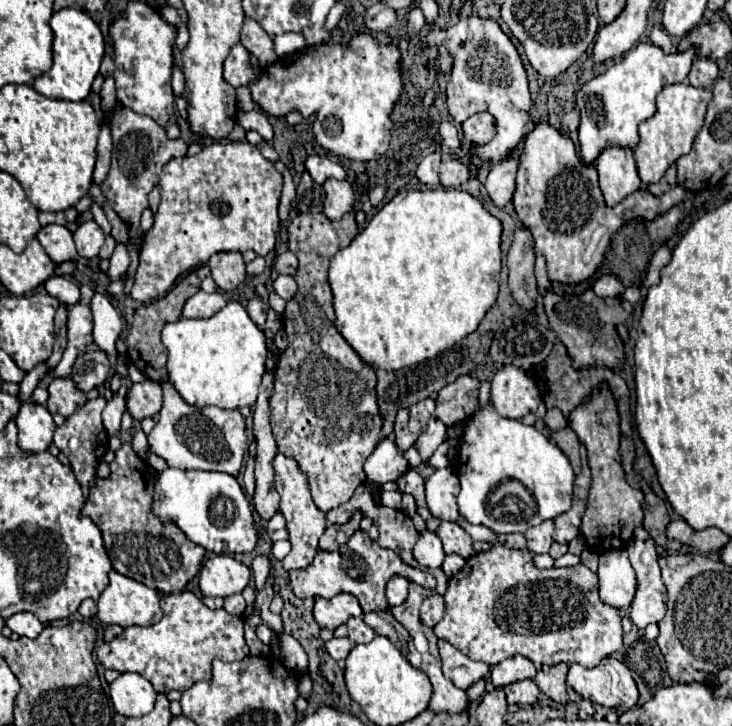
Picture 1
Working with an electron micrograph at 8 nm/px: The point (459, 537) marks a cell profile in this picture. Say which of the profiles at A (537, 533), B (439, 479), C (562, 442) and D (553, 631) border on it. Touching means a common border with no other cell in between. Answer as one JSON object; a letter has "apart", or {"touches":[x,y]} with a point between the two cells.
{"A":"apart","B":{"touches":[449,520]},"C":"apart","D":{"touches":[465,530]}}

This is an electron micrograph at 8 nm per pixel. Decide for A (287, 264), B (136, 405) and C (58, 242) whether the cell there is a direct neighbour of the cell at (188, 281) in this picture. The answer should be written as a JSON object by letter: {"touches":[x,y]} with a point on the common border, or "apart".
{"A":"apart","B":{"touches":[153,380]},"C":"apart"}

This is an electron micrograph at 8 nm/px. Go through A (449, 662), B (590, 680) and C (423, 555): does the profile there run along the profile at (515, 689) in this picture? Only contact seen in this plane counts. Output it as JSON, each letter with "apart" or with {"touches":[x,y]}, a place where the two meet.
{"A":"apart","B":"apart","C":"apart"}

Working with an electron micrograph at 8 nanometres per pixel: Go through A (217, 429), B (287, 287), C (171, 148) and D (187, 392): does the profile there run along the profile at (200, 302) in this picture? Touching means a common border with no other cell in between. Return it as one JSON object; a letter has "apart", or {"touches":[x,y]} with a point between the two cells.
{"A":"apart","B":"apart","C":"apart","D":{"touches":[206,317]}}

